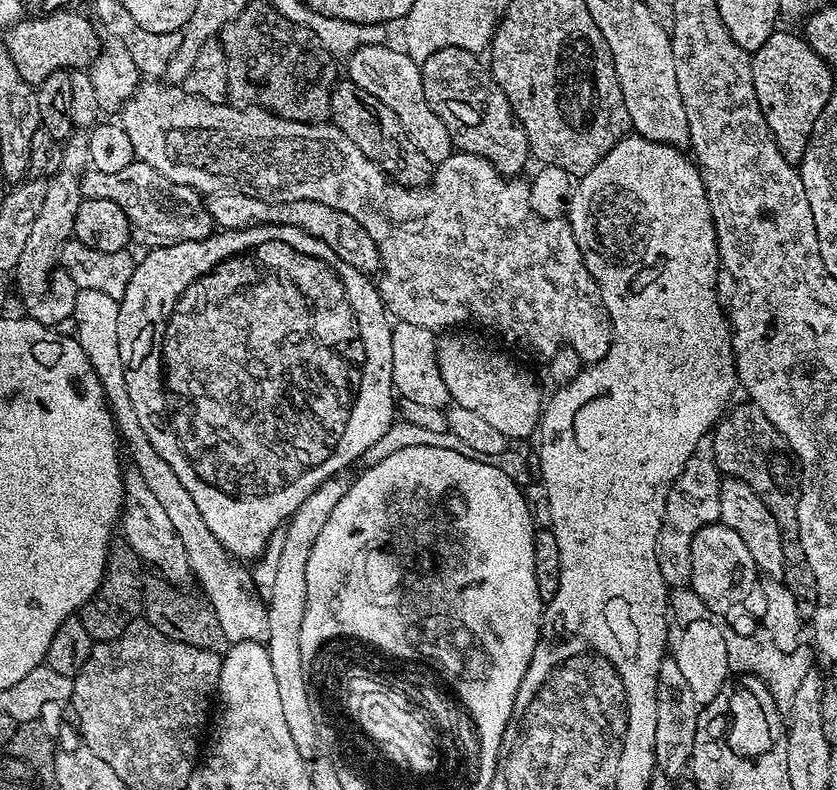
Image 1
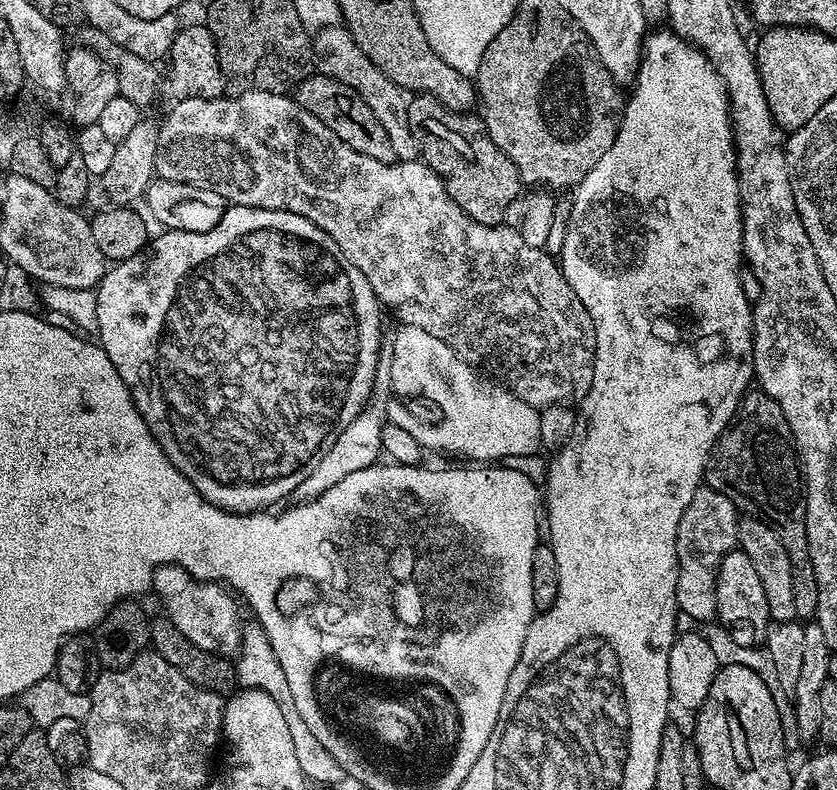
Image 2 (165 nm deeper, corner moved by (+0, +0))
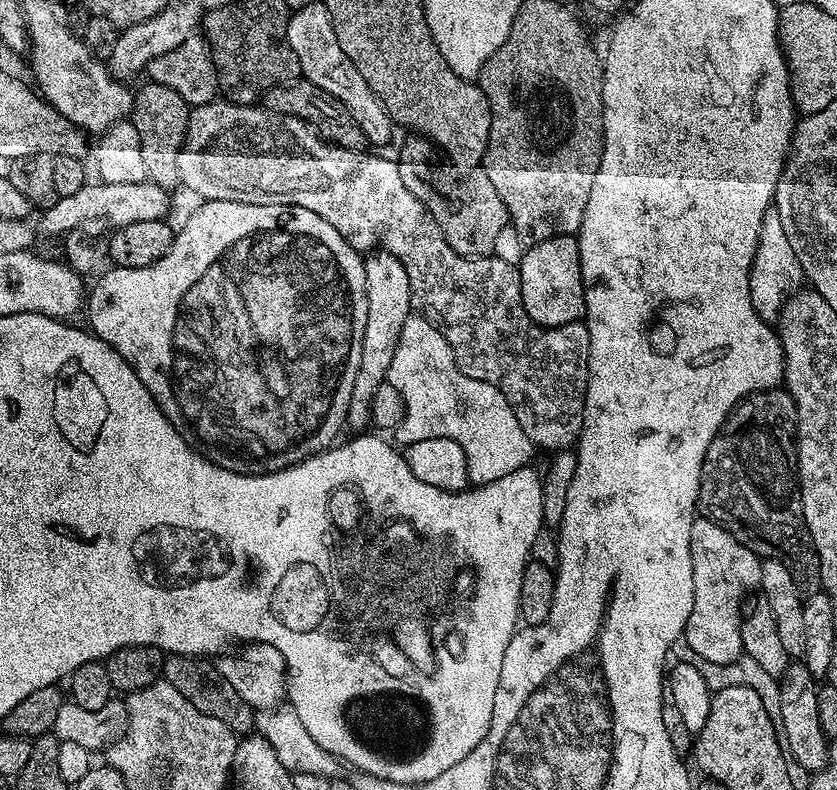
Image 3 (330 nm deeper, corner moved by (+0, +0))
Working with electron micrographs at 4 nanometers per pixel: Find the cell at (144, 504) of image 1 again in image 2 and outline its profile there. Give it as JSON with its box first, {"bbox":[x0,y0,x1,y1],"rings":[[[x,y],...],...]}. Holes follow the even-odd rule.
{"bbox":[151,564,242,658],"rings":[[[161,564],[152,576],[151,591],[156,592],[168,619],[190,638],[190,642],[194,642],[194,646],[198,646],[198,650],[206,650],[221,658],[232,658],[239,653],[242,619],[236,609],[237,597],[230,594],[225,585],[196,580],[178,564]]]}

